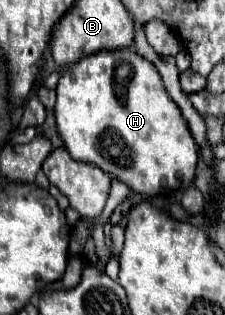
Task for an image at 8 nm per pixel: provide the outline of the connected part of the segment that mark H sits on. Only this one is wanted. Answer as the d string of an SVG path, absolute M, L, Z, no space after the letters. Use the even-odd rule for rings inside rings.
M120 48L112 52L102 50L82 58L60 76L56 94L56 126L72 158L96 164L140 194L170 194L178 190L182 182L184 188L192 184L198 154L188 124L184 122L178 106L166 94L156 66L150 60L138 56L132 48Z

